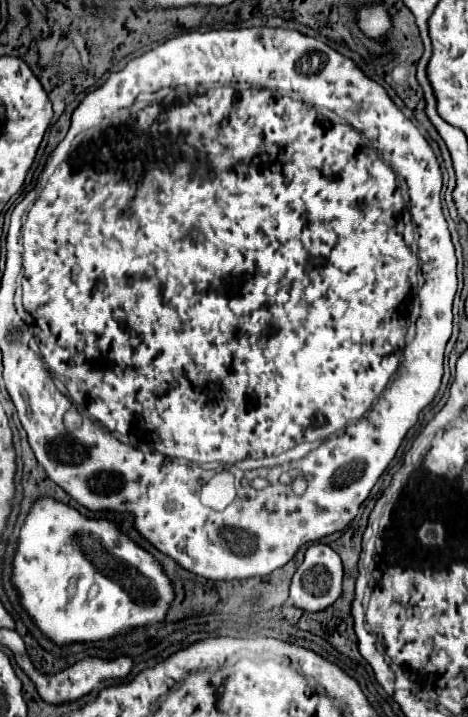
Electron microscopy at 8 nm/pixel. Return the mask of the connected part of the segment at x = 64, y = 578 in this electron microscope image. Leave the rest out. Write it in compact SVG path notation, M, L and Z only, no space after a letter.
M43 497L33 503L19 537L13 566L11 581L19 592L22 608L37 628L49 635L57 645L71 641L109 639L117 633L127 633L133 627L159 623L173 601L173 587L169 577L153 555L125 537L113 521L87 519L73 507L63 505L51 497Z

